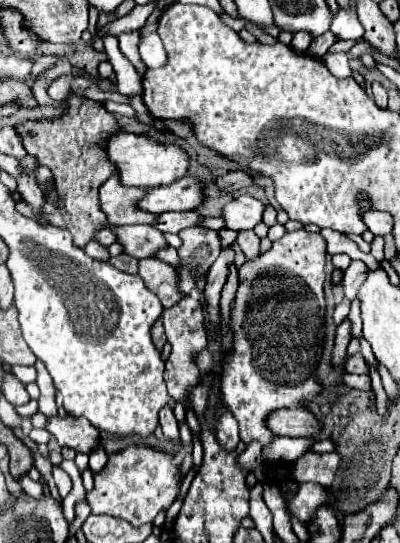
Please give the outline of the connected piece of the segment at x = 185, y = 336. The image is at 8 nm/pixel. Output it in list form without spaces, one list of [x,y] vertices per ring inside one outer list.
[[[184,297],[174,307],[166,309],[162,313],[162,319],[164,319],[164,331],[166,331],[166,337],[168,337],[168,343],[172,345],[172,353],[166,361],[164,379],[166,379],[168,393],[170,393],[172,401],[182,401],[186,391],[190,387],[194,387],[194,383],[198,383],[198,377],[200,377],[200,369],[194,363],[194,353],[202,351],[208,345],[206,331],[204,331],[204,325],[202,325],[204,313],[202,313],[200,301],[196,301],[192,297]]]

